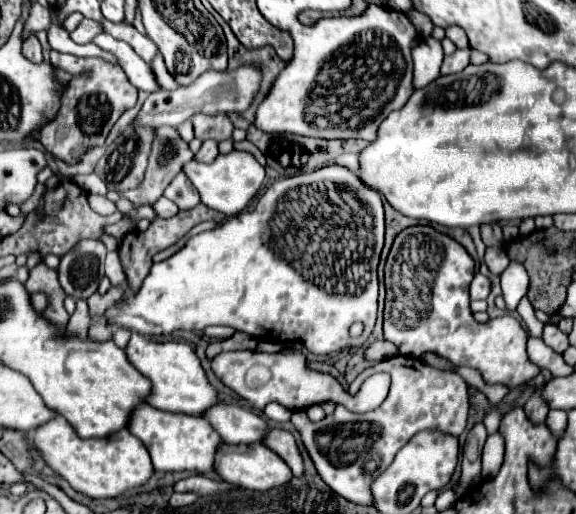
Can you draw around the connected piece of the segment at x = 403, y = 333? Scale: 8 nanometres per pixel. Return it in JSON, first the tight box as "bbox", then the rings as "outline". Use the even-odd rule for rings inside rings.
{"bbox":[384,226,540,390],"outline":[[[412,226],[400,232],[392,244],[386,266],[386,308],[384,308],[384,338],[398,346],[402,356],[418,358],[422,352],[436,352],[456,366],[468,366],[480,372],[486,384],[504,384],[510,390],[540,374],[540,366],[532,364],[526,354],[528,332],[512,316],[504,314],[496,320],[480,324],[470,310],[468,288],[474,278],[474,260],[454,238],[434,230],[432,226]]]}

